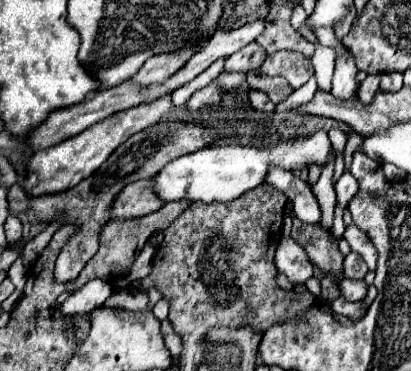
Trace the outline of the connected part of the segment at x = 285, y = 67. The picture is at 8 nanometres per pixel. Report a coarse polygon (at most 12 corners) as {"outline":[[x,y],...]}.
{"outline":[[278,50],[266,56],[262,76],[284,76],[300,88],[314,68],[300,52]]}

